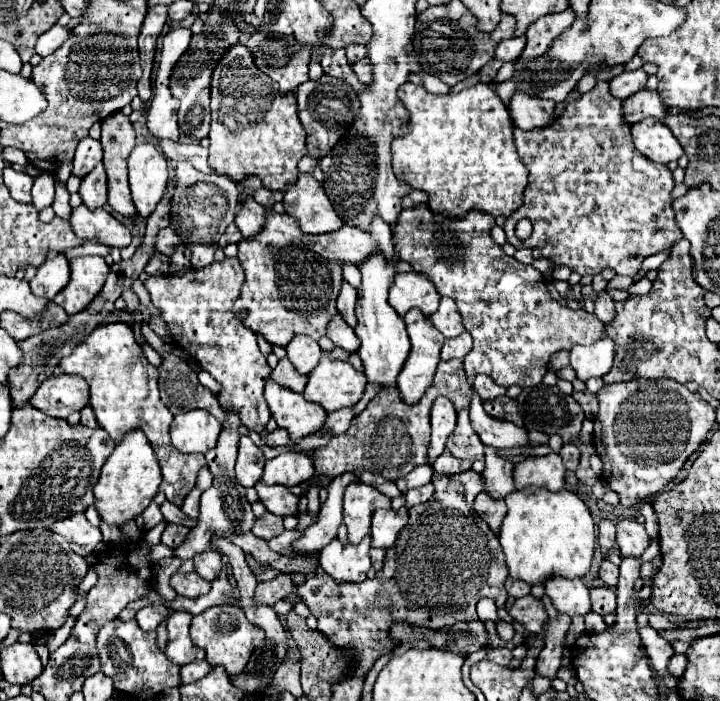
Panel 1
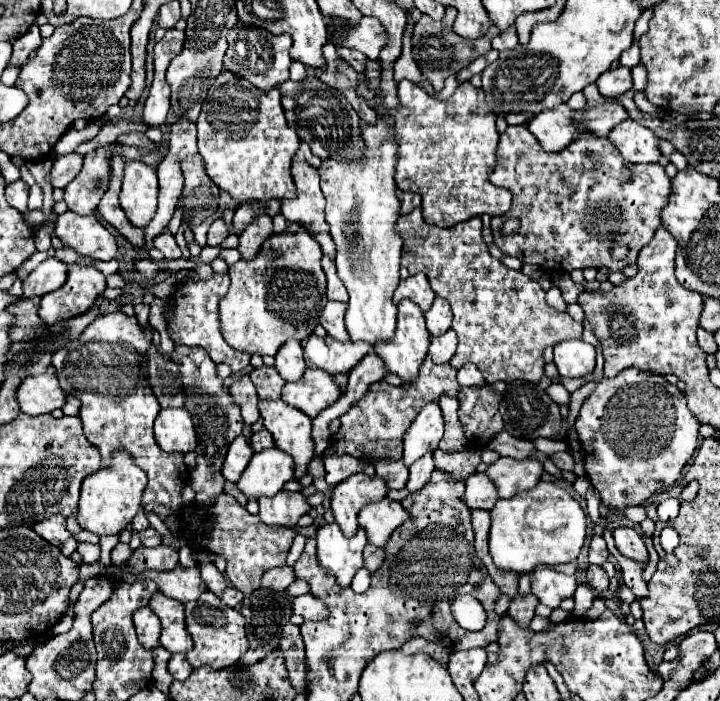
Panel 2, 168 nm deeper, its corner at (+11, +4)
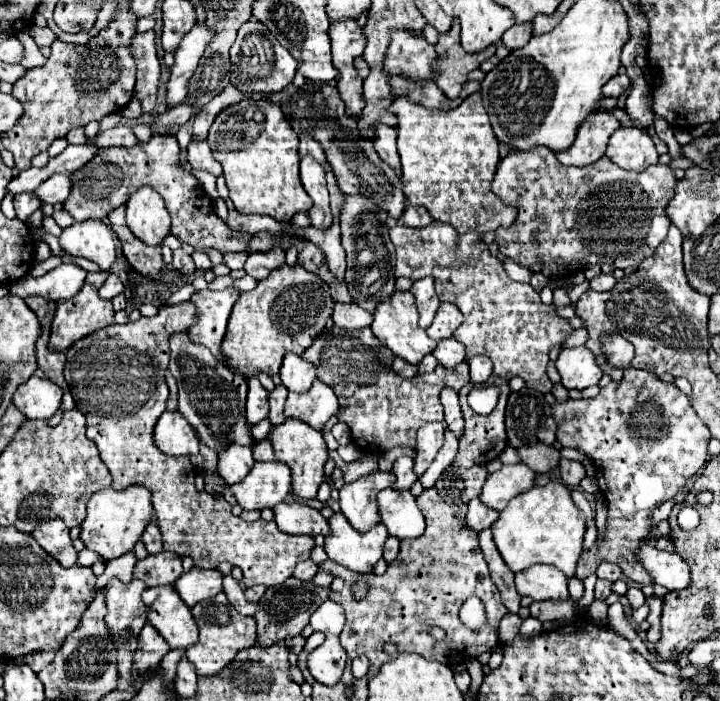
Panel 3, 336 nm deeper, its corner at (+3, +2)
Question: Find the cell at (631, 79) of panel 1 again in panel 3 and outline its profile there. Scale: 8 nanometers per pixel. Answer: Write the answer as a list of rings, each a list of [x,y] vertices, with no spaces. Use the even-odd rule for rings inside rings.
[[[621,73],[621,75],[615,75],[613,79],[609,79],[609,81],[603,85],[603,95],[605,95],[605,97],[615,97],[615,99],[619,99],[619,97],[623,97],[623,95],[629,91],[629,87],[631,87],[631,79]]]

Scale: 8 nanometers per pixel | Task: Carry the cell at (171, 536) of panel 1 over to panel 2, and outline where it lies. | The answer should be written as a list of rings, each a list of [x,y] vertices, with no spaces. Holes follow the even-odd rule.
[[[153,527],[141,531],[139,535],[141,535],[141,543],[143,543],[145,547],[157,547],[157,545],[161,545],[161,535],[159,535]]]

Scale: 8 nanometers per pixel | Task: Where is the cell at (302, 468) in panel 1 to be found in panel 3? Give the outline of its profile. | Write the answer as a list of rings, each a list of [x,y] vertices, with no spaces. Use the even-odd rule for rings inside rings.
[[[257,461],[247,477],[231,489],[243,509],[273,509],[291,491],[291,471],[281,461]]]

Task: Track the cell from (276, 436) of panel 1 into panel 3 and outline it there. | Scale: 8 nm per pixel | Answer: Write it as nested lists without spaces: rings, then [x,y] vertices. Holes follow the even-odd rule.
[[[269,439],[255,441],[255,445],[253,445],[253,457],[255,457],[255,461],[273,461],[275,459],[275,451],[273,451],[271,441]]]

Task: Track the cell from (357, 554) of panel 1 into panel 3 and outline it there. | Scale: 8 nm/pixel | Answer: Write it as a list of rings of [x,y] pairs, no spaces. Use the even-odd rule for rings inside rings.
[[[343,513],[329,519],[331,535],[325,537],[325,551],[335,563],[355,571],[371,573],[383,555],[383,543],[389,537],[385,525],[375,525],[367,533],[355,531]]]

